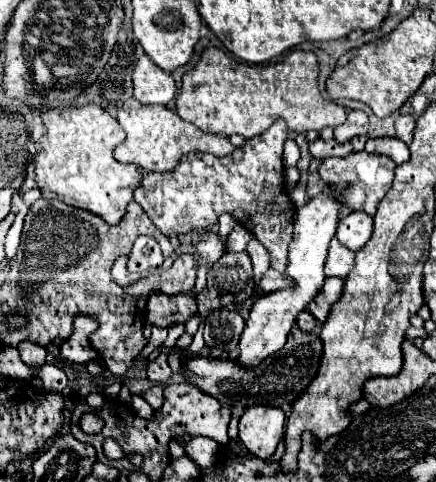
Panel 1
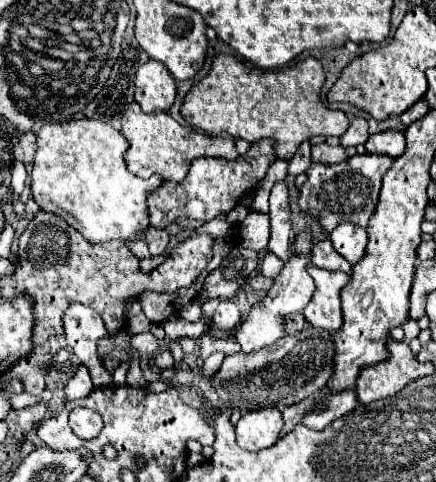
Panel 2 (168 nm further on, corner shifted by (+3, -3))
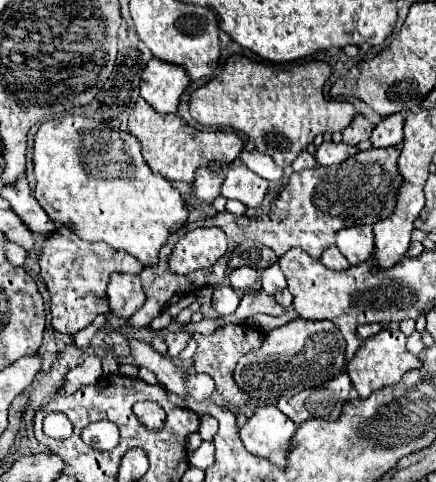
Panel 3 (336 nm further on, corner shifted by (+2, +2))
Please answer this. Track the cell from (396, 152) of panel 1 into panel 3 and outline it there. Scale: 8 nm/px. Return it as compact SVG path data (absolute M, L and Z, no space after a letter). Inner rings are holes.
M390 114L380 120L380 124L372 130L372 144L374 146L400 146L404 140L404 116Z

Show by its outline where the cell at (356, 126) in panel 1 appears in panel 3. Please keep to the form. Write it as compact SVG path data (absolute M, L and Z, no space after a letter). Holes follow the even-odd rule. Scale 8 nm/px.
M358 114L358 116L352 120L352 124L342 130L342 134L344 134L344 142L346 142L346 144L358 144L358 142L370 138L370 134L372 134L372 124L370 124L364 116Z

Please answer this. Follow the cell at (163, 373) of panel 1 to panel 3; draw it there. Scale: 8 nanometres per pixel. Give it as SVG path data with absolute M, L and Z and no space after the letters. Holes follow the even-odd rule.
M186 330L166 332L164 340L166 340L166 344L168 344L168 356L170 356L170 358L176 358L176 356L178 356L186 346L188 346L190 338L192 338L192 334L186 332Z

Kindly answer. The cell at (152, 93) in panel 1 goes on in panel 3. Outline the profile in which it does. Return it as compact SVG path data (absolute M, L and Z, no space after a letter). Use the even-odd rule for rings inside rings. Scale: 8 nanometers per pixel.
M152 58L142 72L140 94L158 114L174 114L180 96L188 86L190 78L186 76L186 70L178 64Z

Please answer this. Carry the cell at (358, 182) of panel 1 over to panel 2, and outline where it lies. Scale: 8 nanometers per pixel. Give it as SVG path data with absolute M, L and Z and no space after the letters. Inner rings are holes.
M369 153L355 155L349 161L337 165L311 163L311 167L307 169L307 181L301 187L299 205L305 213L317 217L327 231L333 231L341 221L351 221L365 227L379 199L381 179L385 171L391 167L391 163L393 159L387 155L369 155Z

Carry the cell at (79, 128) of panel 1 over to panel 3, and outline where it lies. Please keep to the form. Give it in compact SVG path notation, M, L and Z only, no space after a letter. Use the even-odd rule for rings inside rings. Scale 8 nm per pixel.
M64 116L44 122L34 138L33 165L36 176L34 196L52 222L66 226L86 242L106 242L116 250L124 250L138 258L142 266L156 266L160 248L170 234L178 232L188 220L188 204L172 188L172 184L150 170L142 158L140 142L130 132L120 132L84 116ZM106 166L120 166L112 176L106 176Z

